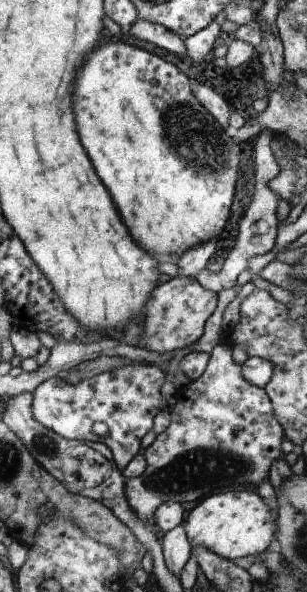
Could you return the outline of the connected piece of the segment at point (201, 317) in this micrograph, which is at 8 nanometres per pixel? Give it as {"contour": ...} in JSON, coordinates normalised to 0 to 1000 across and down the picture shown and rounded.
{"contour":[[[521,463],[518,471],[511,471],[511,480],[518,480],[518,485],[511,485],[508,493],[498,495],[498,505],[485,508],[482,520],[476,522],[472,529],[472,539],[476,547],[469,549],[469,561],[472,566],[466,566],[466,573],[453,576],[453,586],[466,590],[485,590],[485,593],[498,593],[498,596],[570,596],[577,591],[586,590],[619,590],[622,584],[635,581],[635,576],[648,576],[655,569],[661,569],[661,559],[668,559],[668,546],[674,546],[674,539],[700,529],[700,522],[707,522],[707,512],[713,512],[713,498],[707,492],[687,492],[687,488],[668,488],[655,478],[638,470],[629,468],[606,468],[606,466],[577,466],[570,470],[557,470],[550,465],[541,463]]]}

